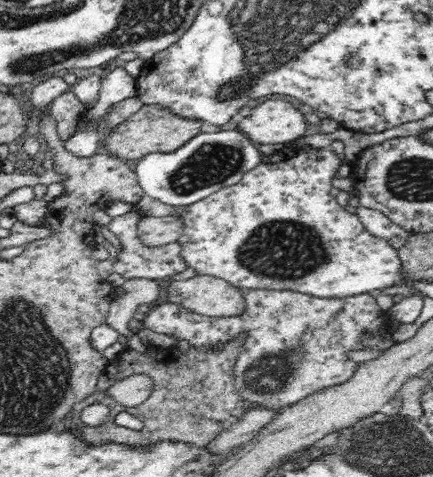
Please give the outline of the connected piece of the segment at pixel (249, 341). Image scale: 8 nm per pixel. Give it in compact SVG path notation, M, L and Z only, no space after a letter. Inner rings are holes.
M248 289L246 294L246 312L238 316L214 318L204 316L182 305L165 302L150 310L144 318L144 328L156 333L166 334L174 340L186 340L196 350L216 350L228 344L230 340L243 336L243 343L237 356L236 368L233 370L238 394L248 404L264 407L286 407L298 402L327 386L340 384L348 380L358 364L350 361L345 352L364 349L361 336L366 331L386 332L387 314L376 305L372 294L356 294L344 298L318 298L310 294L291 290Z

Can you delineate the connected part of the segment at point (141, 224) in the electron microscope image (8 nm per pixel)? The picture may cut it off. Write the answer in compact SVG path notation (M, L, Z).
M146 216L138 220L137 237L144 246L158 248L158 246L177 242L182 234L182 229L183 222L179 217Z

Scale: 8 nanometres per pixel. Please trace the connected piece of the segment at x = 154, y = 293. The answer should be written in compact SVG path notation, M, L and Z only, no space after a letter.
M126 278L121 287L124 292L111 299L105 322L128 337L132 334L127 326L132 315L136 314L142 304L158 300L160 283L148 278Z

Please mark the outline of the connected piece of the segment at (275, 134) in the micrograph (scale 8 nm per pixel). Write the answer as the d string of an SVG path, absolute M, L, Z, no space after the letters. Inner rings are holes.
M267 99L250 109L248 116L236 115L236 128L261 144L284 144L304 137L304 114L286 100Z

